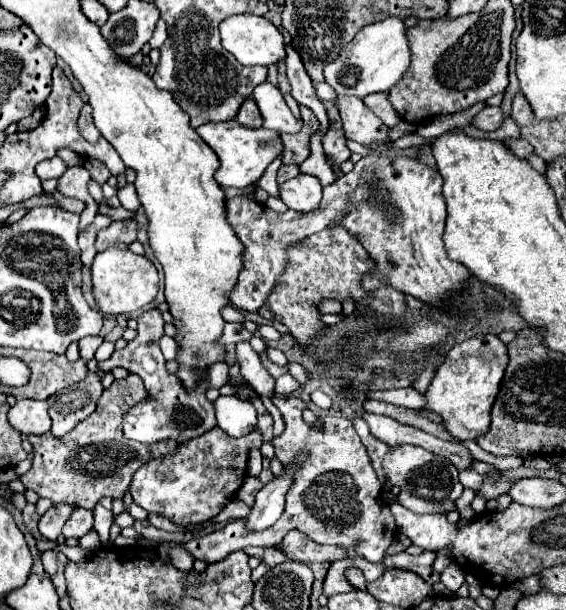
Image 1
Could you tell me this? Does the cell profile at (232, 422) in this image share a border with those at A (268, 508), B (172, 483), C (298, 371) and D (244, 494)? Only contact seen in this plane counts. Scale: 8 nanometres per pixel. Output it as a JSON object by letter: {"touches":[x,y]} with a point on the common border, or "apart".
{"A":"apart","B":{"touches":[232,435]},"C":"apart","D":"apart"}

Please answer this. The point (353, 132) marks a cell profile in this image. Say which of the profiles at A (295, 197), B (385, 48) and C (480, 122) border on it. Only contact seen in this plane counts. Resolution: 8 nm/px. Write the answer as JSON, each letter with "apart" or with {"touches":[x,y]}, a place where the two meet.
{"A":"apart","B":{"touches":[350,95]},"C":"apart"}

